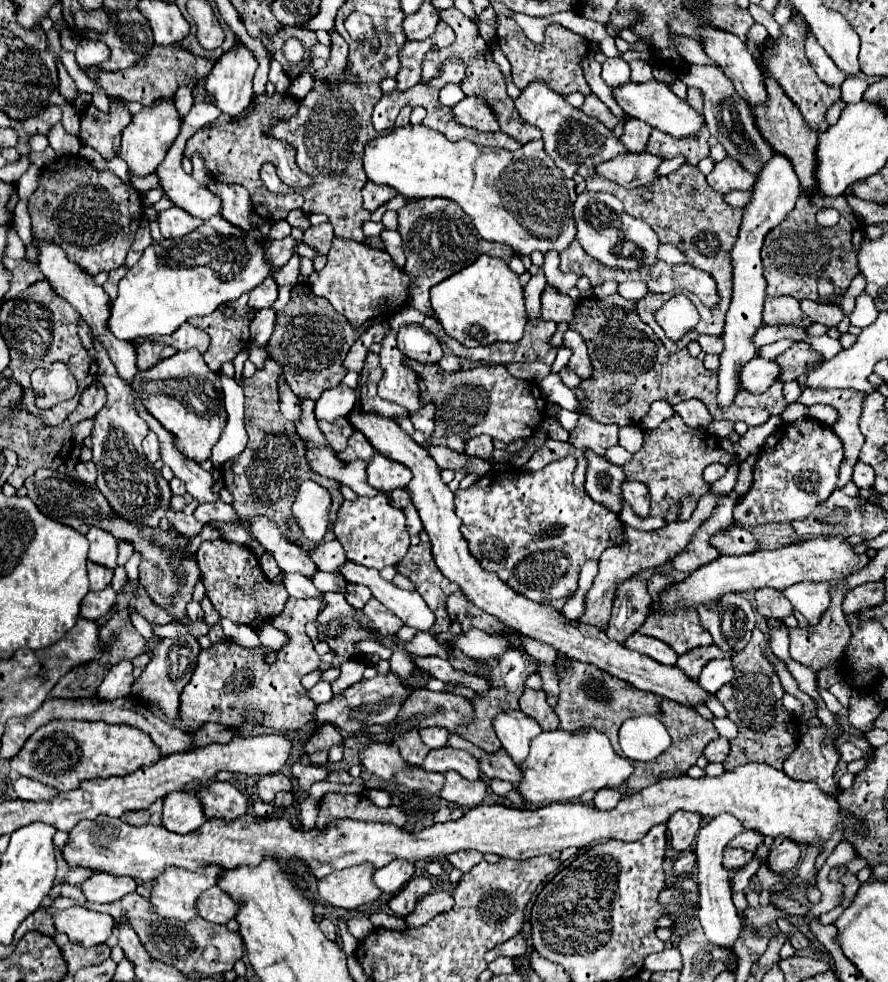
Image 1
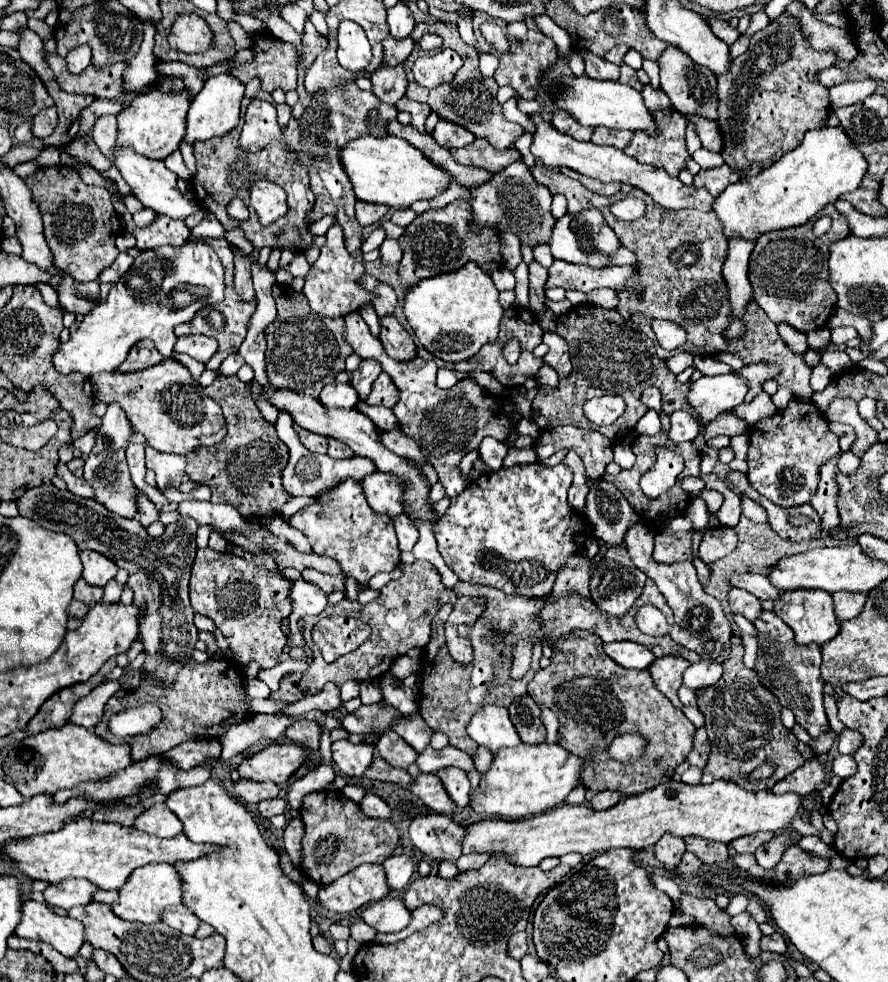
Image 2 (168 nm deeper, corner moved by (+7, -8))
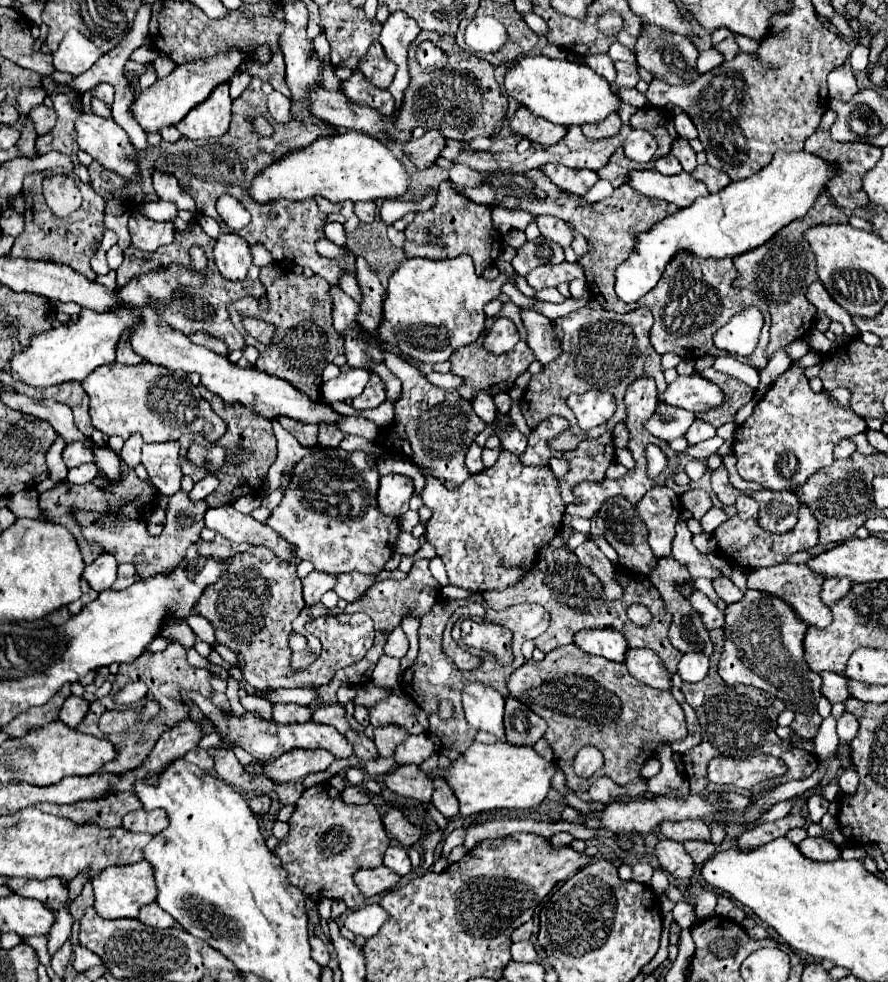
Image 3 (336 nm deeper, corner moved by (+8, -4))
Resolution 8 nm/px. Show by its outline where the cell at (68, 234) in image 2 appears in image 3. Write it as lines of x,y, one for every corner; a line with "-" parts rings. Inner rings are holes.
35,172
35,174
27,174
25,182
23,182
23,196
25,196
25,230
15,238
15,244
9,252
11,258
27,258
27,260
47,260
47,262
59,262
65,264
69,268
73,268
75,272
83,274
89,280
95,280
95,272
89,266
89,260
95,254
97,244
103,238
103,210
105,210
105,200
89,186
77,180
77,186
81,188
83,194
83,204
79,210
75,210
73,214
69,214
67,218
57,218
49,206
43,200
43,192
41,192
41,182
43,176
51,176
53,172

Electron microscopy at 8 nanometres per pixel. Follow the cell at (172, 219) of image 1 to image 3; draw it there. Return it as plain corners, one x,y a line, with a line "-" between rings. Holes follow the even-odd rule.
141,214
129,218
131,244
143,252
155,252
159,246
171,244
175,238
175,228
171,222
155,222

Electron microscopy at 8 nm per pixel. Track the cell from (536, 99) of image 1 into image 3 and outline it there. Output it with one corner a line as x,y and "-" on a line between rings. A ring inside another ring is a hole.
639,170
631,172
629,184
643,196
665,200
677,208
687,208
699,196
709,196
707,186
687,172
677,176
663,176
657,170

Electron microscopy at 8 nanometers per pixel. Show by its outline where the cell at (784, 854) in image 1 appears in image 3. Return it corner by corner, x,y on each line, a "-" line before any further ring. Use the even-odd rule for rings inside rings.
805,838
799,844
799,850
803,856
817,860
817,862
829,862
829,860
839,858
839,854
841,854
839,848
827,838

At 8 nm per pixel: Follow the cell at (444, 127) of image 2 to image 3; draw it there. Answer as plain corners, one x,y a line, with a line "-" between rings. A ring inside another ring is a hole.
425,132
425,136
421,136
419,140
411,138
407,144
403,144
403,154
417,168
427,168
441,154
443,146
445,146
445,140
443,136
439,136
439,132

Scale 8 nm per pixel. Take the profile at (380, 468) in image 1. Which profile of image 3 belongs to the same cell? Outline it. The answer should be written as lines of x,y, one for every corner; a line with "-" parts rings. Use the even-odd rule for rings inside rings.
401,474
381,476
377,502
379,510
383,510
387,516
401,518
409,510
411,496
413,496
413,480
409,476

